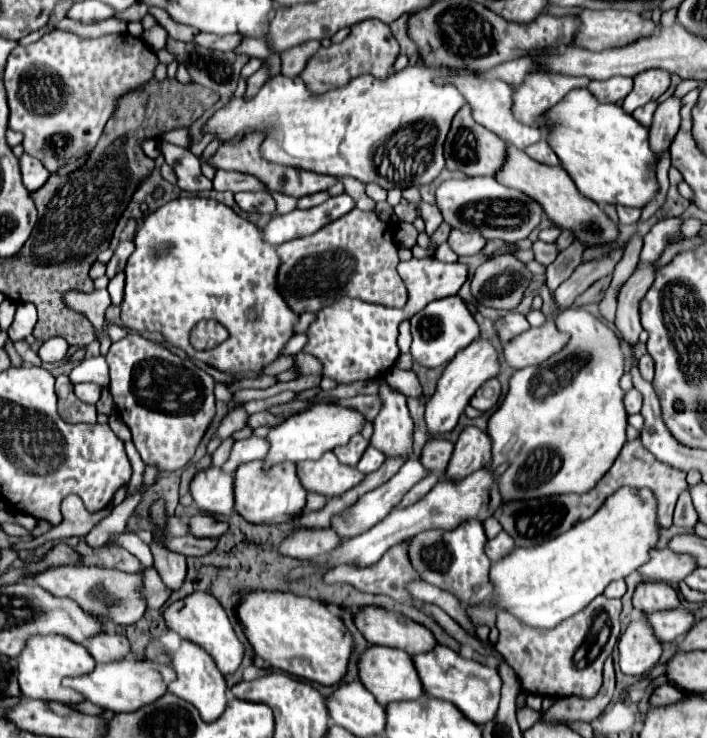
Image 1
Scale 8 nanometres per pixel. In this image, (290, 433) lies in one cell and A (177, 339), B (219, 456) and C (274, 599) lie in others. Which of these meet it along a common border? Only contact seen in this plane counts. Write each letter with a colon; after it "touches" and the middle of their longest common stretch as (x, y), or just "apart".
A: apart
B: apart
C: apart

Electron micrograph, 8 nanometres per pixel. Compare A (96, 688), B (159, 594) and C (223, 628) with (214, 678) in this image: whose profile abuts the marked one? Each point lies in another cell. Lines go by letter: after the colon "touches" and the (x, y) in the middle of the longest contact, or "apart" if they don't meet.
A: touches (173, 680)
B: apart
C: touches (206, 652)

